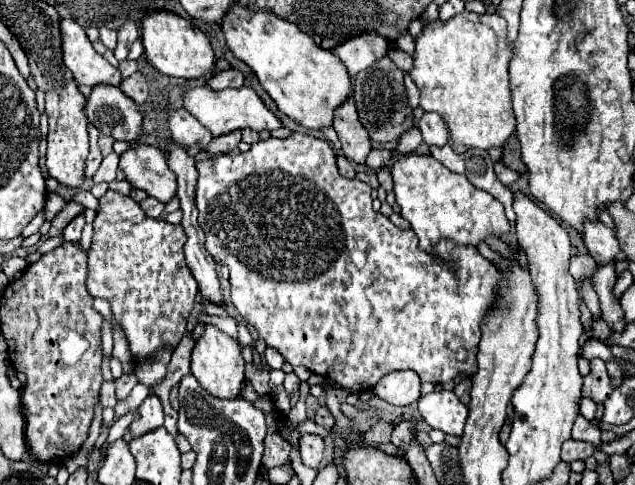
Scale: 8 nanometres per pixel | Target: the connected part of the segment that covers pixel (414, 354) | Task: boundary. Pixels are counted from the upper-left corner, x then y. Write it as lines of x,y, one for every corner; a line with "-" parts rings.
295,132
287,140
261,140
255,142
249,152
237,152
237,154
221,154
215,158
205,158
195,162
195,168
199,172
197,186
195,186
195,206
199,212
199,224
205,232
205,248
211,252
211,256
229,266
229,280
231,280
231,302
235,304
237,312
257,330
257,334
265,340
269,348
275,348
285,362
291,366
305,366
313,374
319,374
323,378
329,378
331,382
339,384
341,388
359,394
363,390
369,390
377,384
381,376
393,370
413,370
419,374
421,382
433,382
433,384
445,384
455,380
457,376
473,376
477,372
477,344
481,338
481,320
491,310
495,298
497,298
497,282
499,274
497,268
479,254
473,246
461,246
453,240
439,240
435,244
435,252
439,260
433,260
427,252
423,252
417,246
417,236
413,230
401,230
397,228
387,216
375,214
371,208
371,186
353,178
345,178
337,172
335,166
335,152
331,150
327,140

